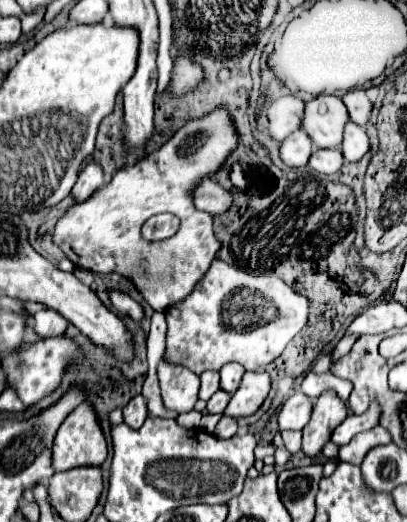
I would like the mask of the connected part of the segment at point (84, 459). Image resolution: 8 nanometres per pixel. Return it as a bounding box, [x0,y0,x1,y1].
[52,401,108,471]

